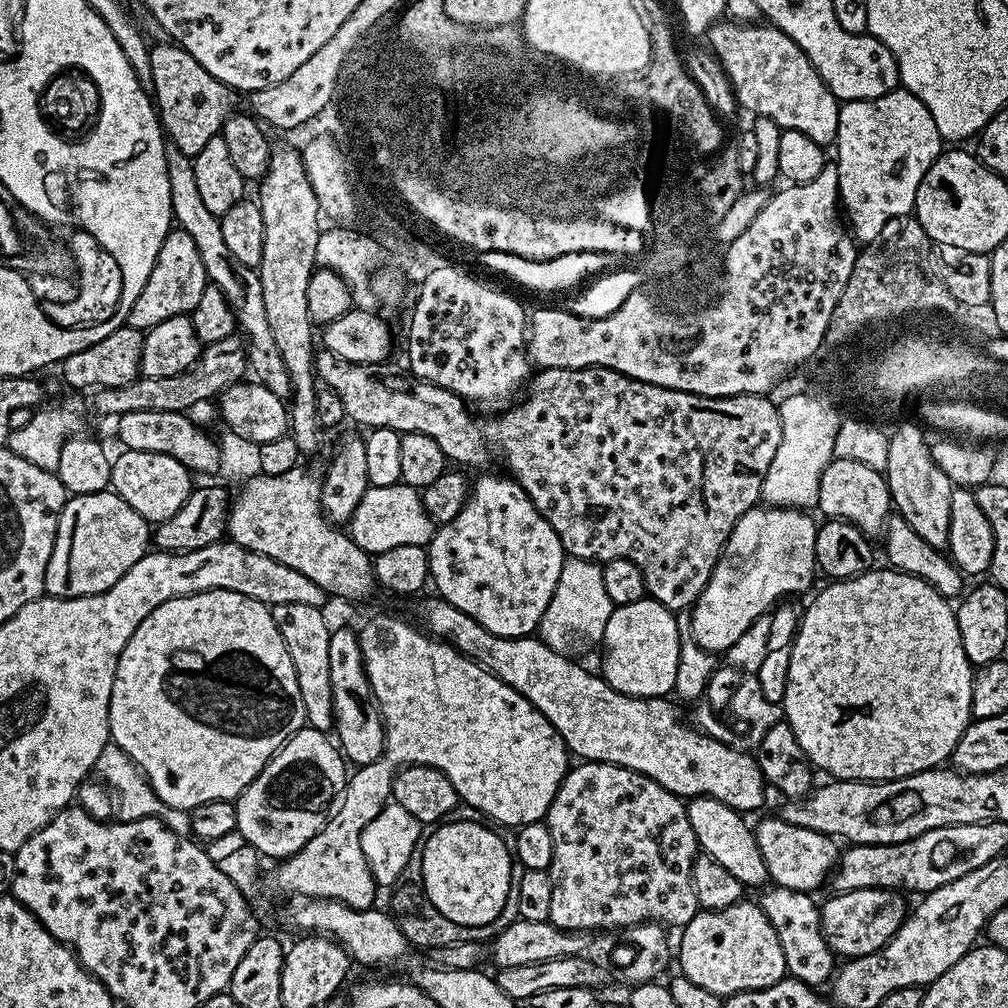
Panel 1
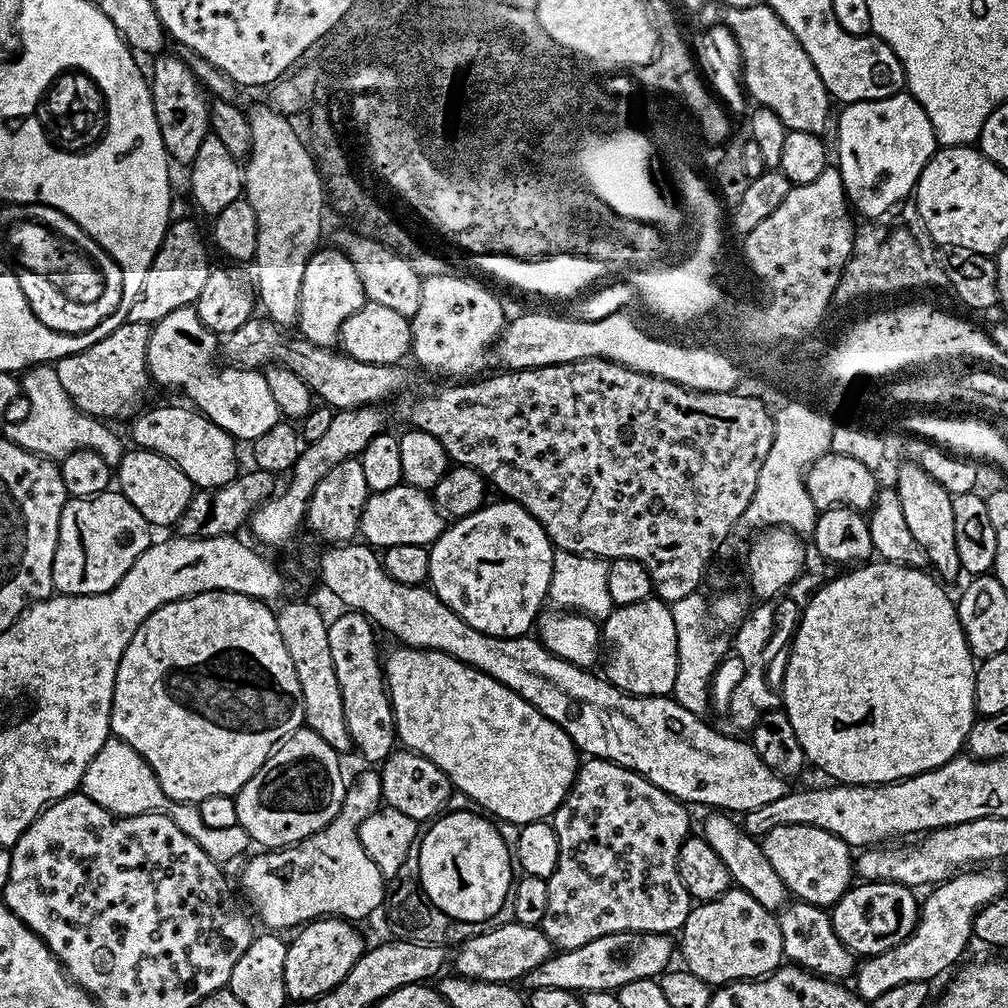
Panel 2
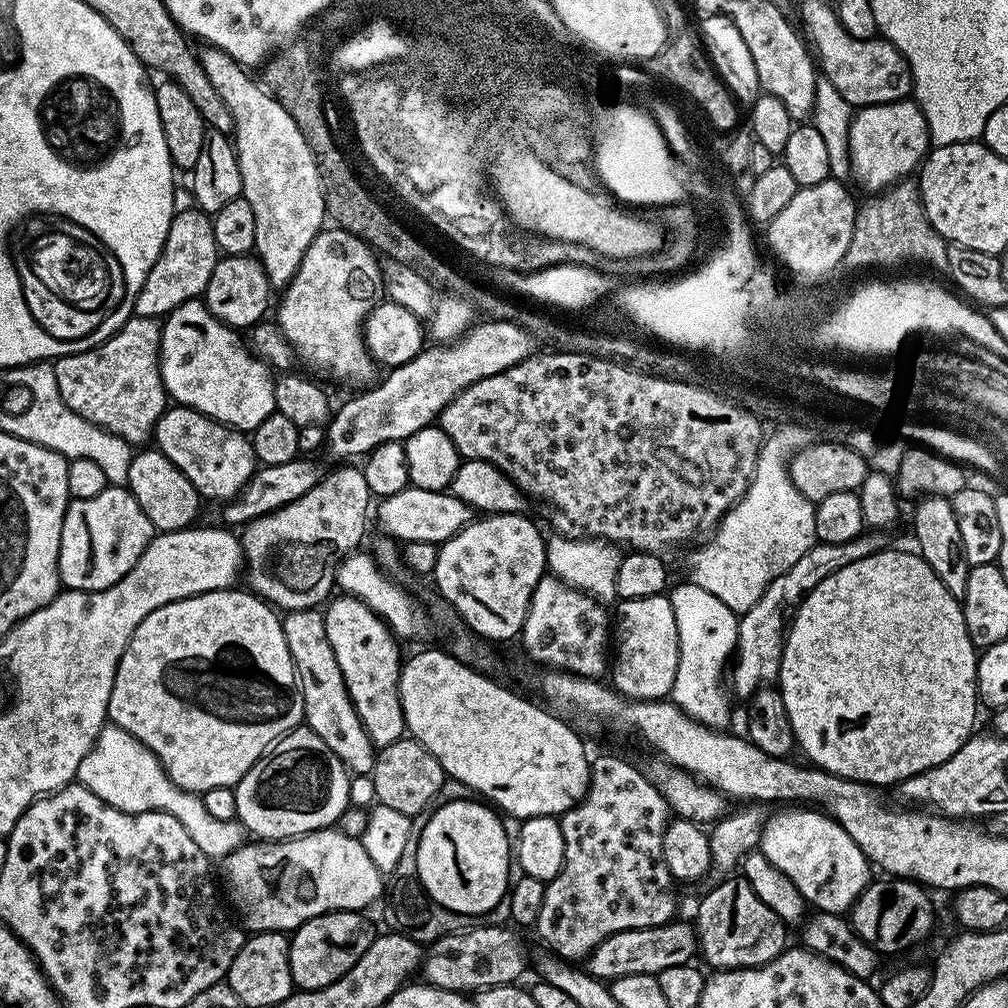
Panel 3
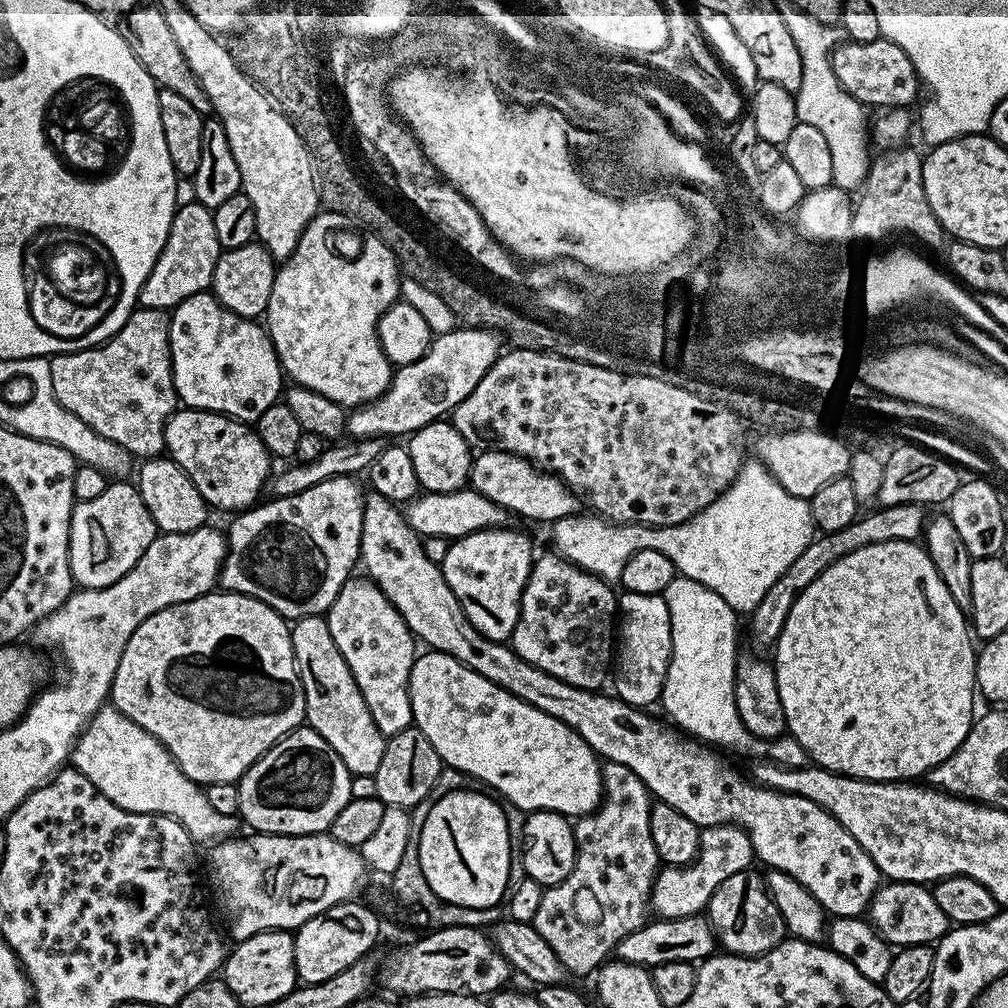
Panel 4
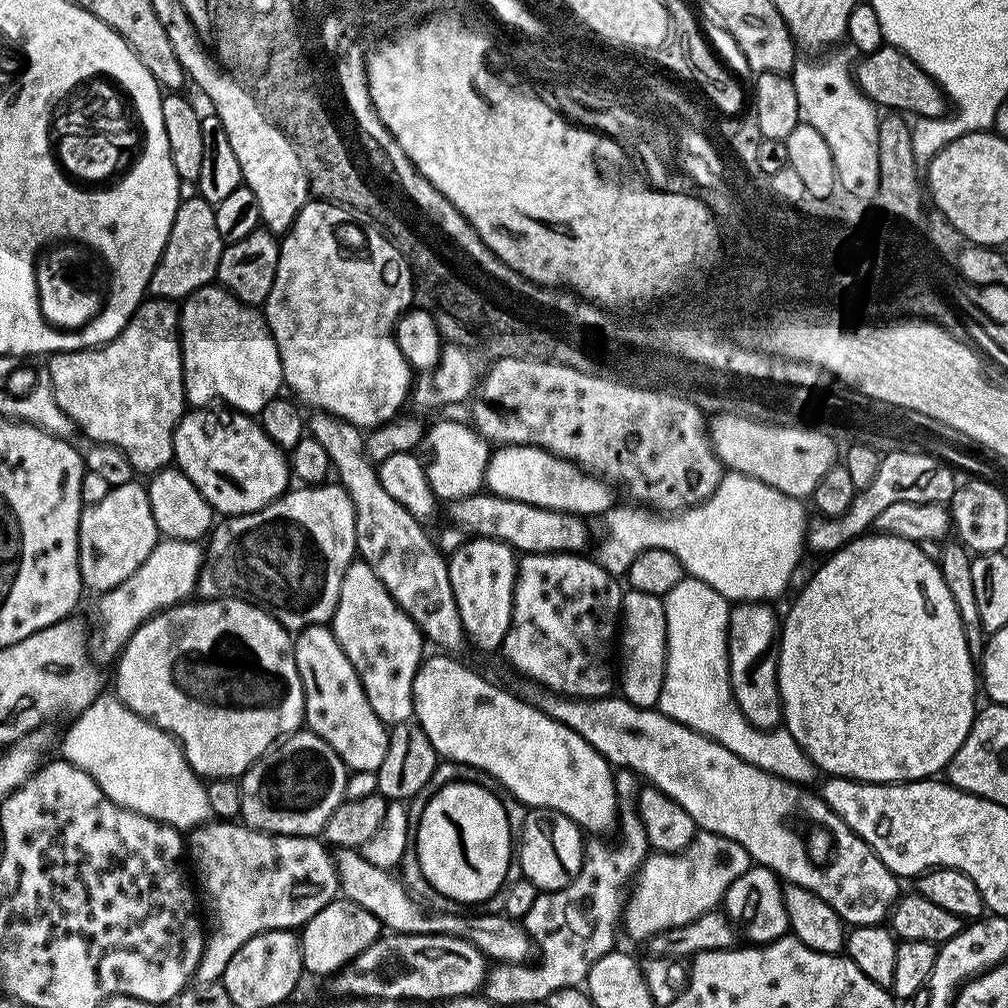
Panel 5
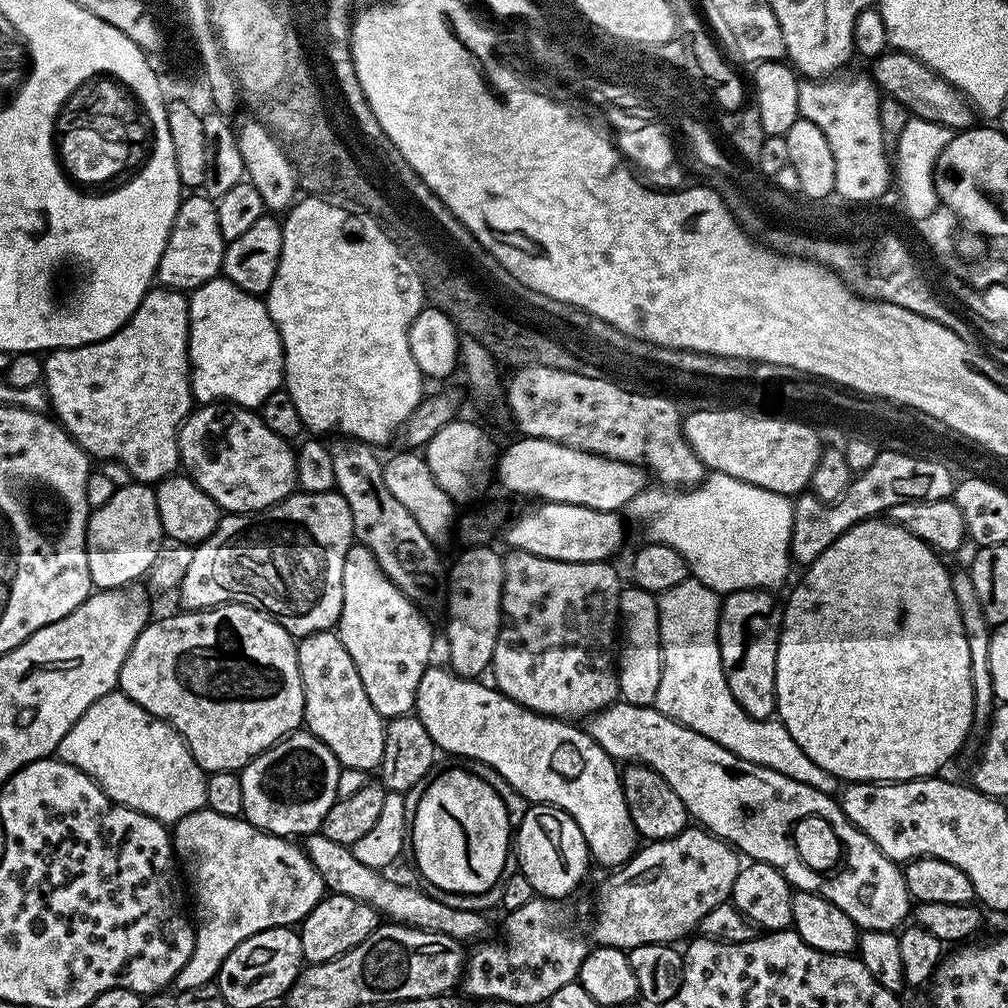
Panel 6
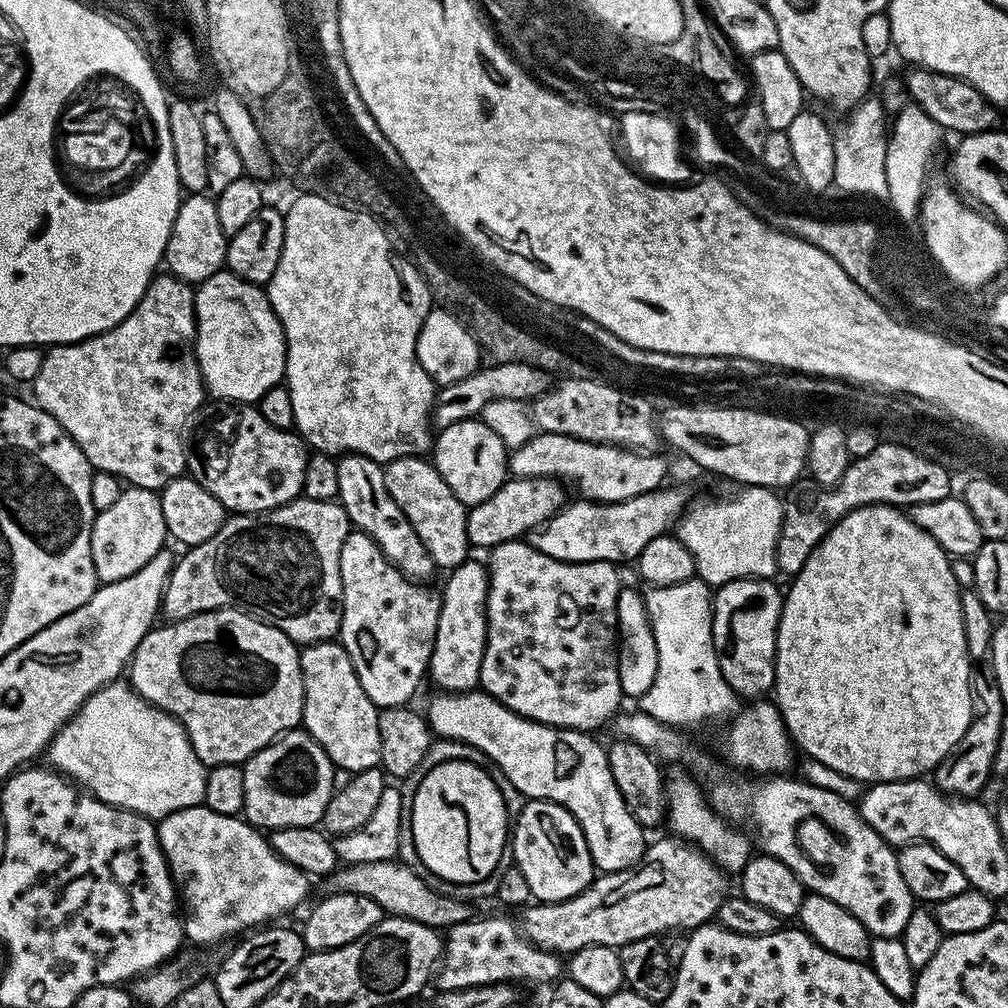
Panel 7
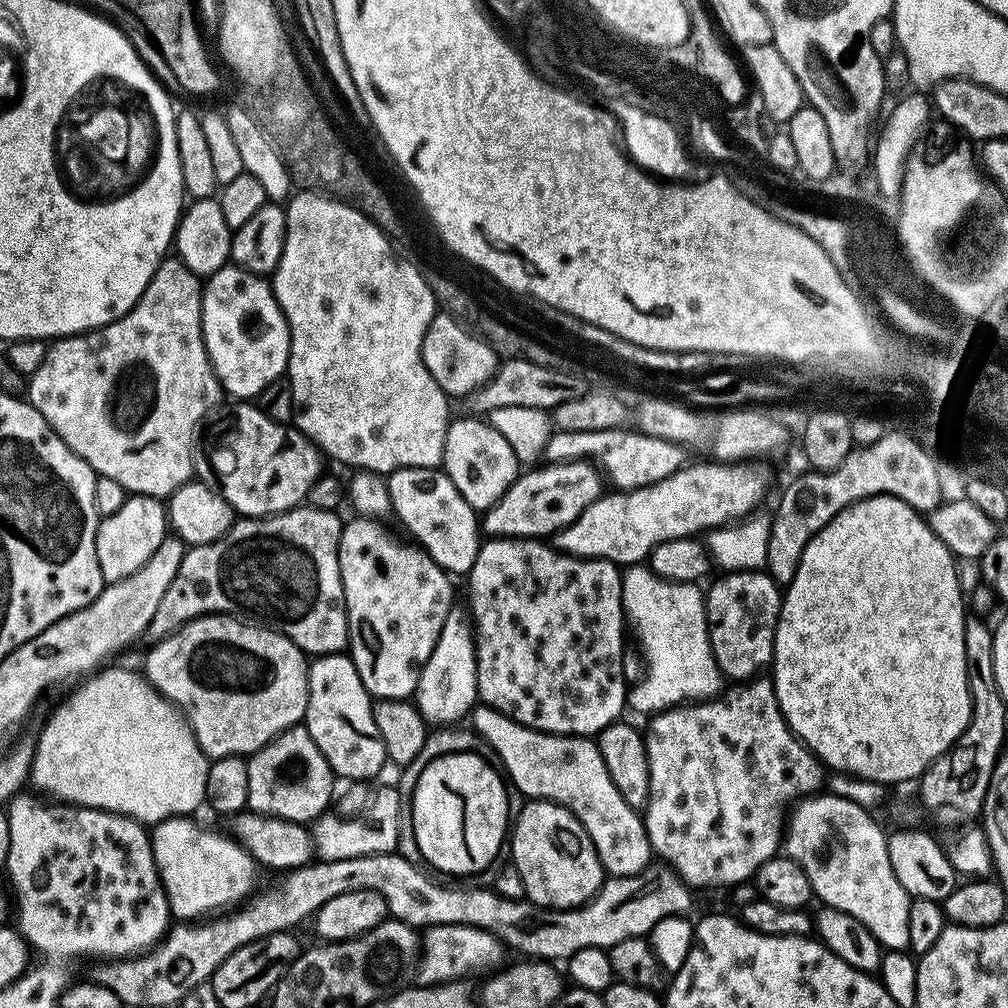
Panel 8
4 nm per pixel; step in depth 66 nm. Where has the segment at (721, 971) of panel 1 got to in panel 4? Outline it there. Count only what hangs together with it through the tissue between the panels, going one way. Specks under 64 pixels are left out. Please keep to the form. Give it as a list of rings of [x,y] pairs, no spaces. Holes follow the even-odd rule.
[[[756,870],[739,872],[726,878],[726,882],[722,882],[722,886],[718,886],[718,890],[714,890],[706,909],[706,915],[709,922],[712,923],[712,930],[716,934],[719,947],[725,953],[733,956],[760,956],[763,952],[770,951],[786,936],[782,914],[776,903],[772,901],[765,877],[759,876]]]

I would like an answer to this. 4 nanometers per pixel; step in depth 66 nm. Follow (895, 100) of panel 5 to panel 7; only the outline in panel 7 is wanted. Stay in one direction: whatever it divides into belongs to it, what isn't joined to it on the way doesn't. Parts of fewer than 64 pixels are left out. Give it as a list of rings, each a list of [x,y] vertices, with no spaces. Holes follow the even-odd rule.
[[[913,67],[911,71],[906,76],[911,103],[923,110],[941,130],[948,131],[949,128],[952,132],[972,136],[976,132],[991,132],[997,127],[997,105],[990,103],[974,86],[956,76],[930,72],[926,68]]]

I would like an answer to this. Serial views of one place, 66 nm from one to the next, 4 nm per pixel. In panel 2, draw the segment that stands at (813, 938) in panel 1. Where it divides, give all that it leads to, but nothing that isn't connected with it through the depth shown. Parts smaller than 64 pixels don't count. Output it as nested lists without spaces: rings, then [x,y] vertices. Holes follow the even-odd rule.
[[[804,900],[785,903],[779,909],[778,919],[782,930],[784,960],[828,980],[844,982],[855,973],[858,960],[834,932],[831,915],[819,904],[807,904]]]

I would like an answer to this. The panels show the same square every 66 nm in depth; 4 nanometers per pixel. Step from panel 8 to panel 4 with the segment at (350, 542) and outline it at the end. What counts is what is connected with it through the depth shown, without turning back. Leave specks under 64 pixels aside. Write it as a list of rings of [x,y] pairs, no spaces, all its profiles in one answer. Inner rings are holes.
[[[350,578],[338,590],[326,619],[334,646],[346,658],[374,726],[387,738],[413,727],[408,679],[418,655],[418,641],[378,585],[367,578],[356,579]]]

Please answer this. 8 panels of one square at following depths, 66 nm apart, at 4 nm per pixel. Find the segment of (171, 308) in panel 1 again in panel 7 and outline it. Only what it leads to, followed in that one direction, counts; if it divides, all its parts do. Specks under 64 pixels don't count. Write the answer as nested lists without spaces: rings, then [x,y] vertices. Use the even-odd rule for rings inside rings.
[[[188,194],[180,201],[180,209],[174,218],[170,238],[166,242],[163,263],[167,271],[180,280],[196,286],[225,267],[224,255],[228,249],[228,237],[218,222],[216,201],[208,194]]]

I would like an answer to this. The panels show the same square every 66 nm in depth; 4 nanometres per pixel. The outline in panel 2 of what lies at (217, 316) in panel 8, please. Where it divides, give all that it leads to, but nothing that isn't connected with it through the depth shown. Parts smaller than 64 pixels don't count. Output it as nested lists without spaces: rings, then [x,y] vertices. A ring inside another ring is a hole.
[[[189,306],[174,310],[170,314],[166,314],[166,318],[151,325],[151,329],[152,333],[148,343],[148,374],[155,383],[157,380],[164,388],[181,388],[193,400],[189,401],[199,411],[211,418],[218,426],[222,426],[222,430],[226,430],[240,442],[243,440],[251,442],[262,438],[262,434],[266,434],[266,430],[281,423],[280,411],[270,394],[270,386],[266,386],[263,371],[231,366],[219,368],[218,365],[212,364],[215,362],[216,356],[218,360],[218,336],[204,325],[202,318],[198,318],[195,307]]]

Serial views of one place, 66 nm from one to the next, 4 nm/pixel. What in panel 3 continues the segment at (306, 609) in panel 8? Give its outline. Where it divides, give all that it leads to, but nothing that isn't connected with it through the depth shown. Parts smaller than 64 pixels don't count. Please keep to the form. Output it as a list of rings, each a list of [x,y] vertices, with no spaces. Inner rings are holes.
[[[336,466],[333,472],[331,469],[310,491],[302,494],[302,498],[243,525],[239,541],[241,548],[244,549],[243,567],[246,569],[246,576],[248,572],[247,587],[269,605],[277,609],[284,608],[285,613],[320,608],[337,587],[336,570],[340,567],[340,561],[361,547],[360,539],[364,536],[364,523],[370,520],[370,508],[368,512],[370,493],[363,471],[359,467],[348,467],[352,466]]]

